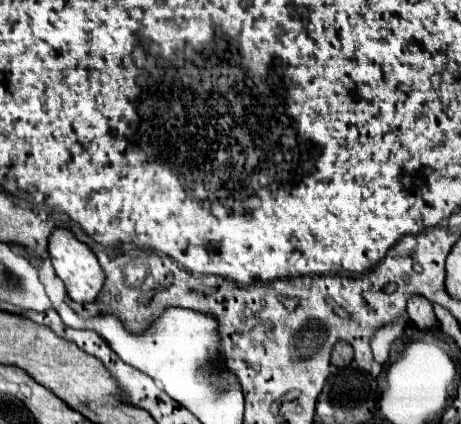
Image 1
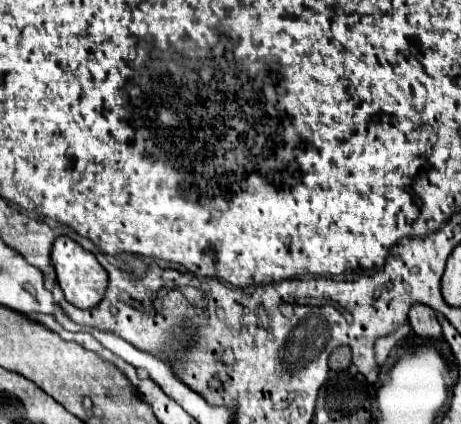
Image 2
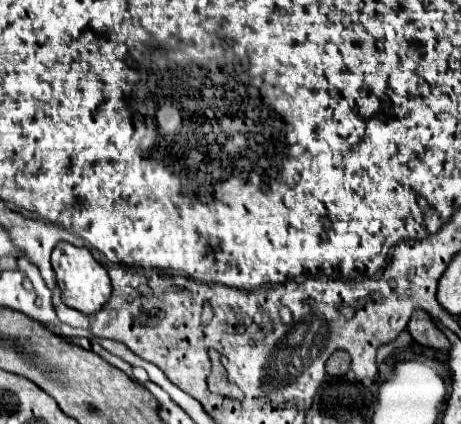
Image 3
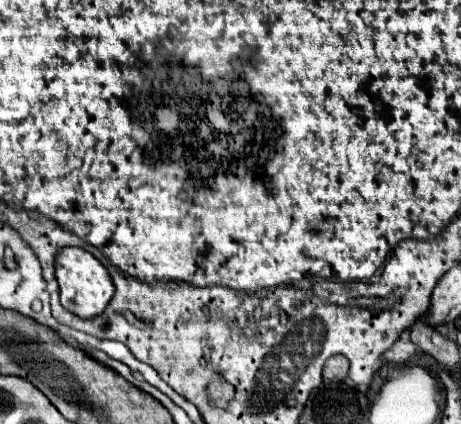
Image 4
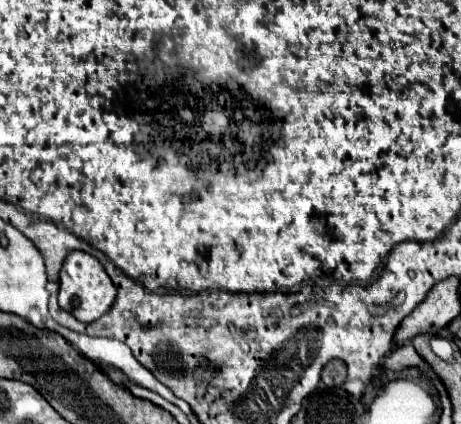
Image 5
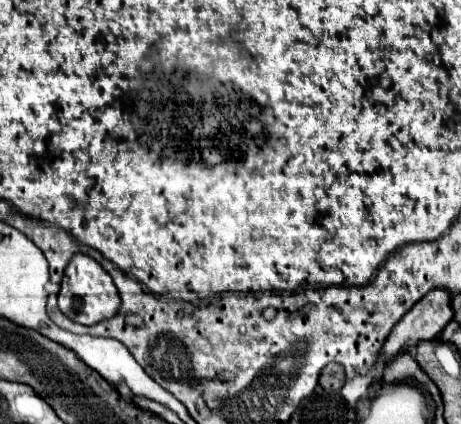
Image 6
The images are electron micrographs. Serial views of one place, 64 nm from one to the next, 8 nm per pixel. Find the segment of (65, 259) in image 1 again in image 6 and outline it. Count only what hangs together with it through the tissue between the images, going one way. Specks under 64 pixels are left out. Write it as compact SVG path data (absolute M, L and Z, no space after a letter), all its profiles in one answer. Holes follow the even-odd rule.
M80 254L74 256L72 262L68 264L62 284L60 284L60 292L58 292L58 308L64 316L68 316L70 320L84 324L84 326L94 326L102 320L108 320L112 316L118 314L120 310L120 296L118 290L110 278L110 274L92 258Z

